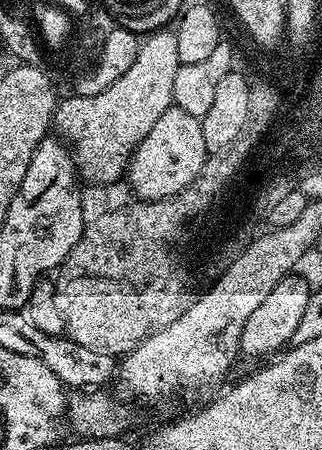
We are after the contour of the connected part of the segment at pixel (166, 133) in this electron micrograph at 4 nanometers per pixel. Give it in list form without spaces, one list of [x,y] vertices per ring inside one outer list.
[[[173,105],[162,113],[162,117],[158,117],[154,129],[142,137],[132,160],[128,162],[126,180],[137,200],[165,199],[192,184],[209,154],[206,137],[202,137],[200,120],[186,113],[186,109]]]

